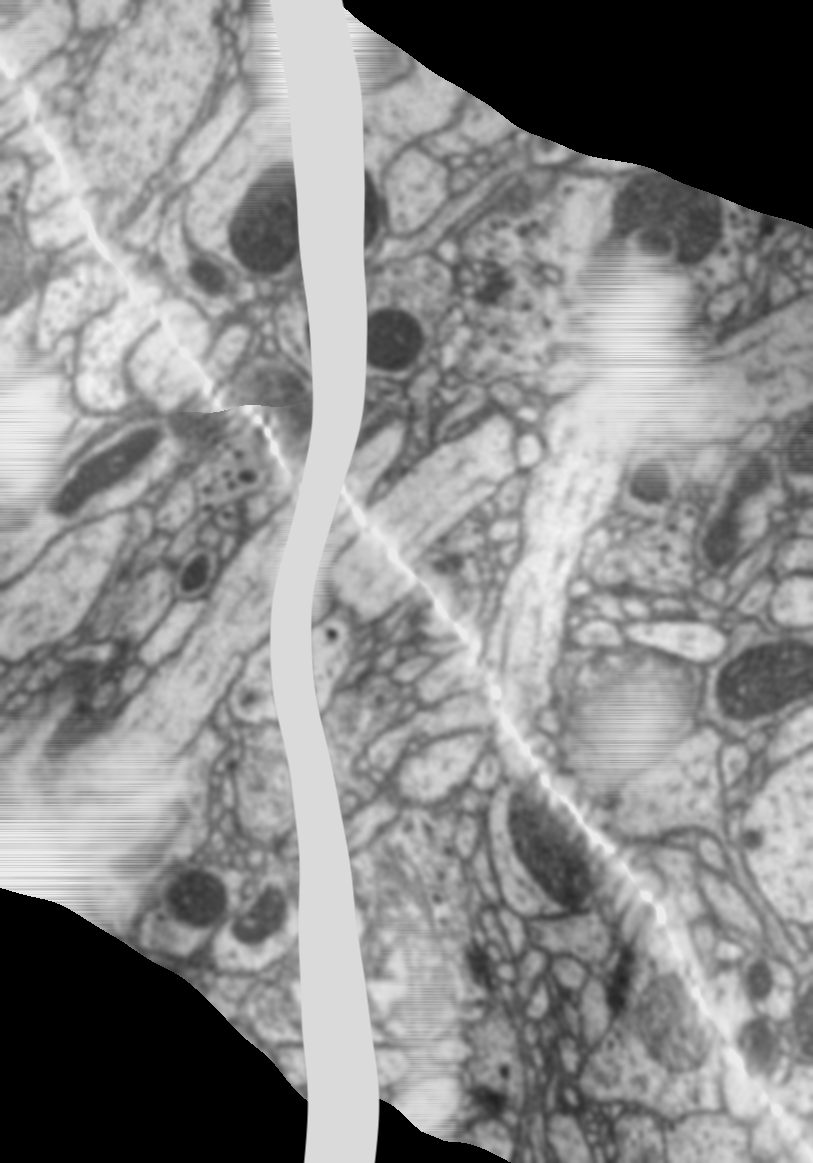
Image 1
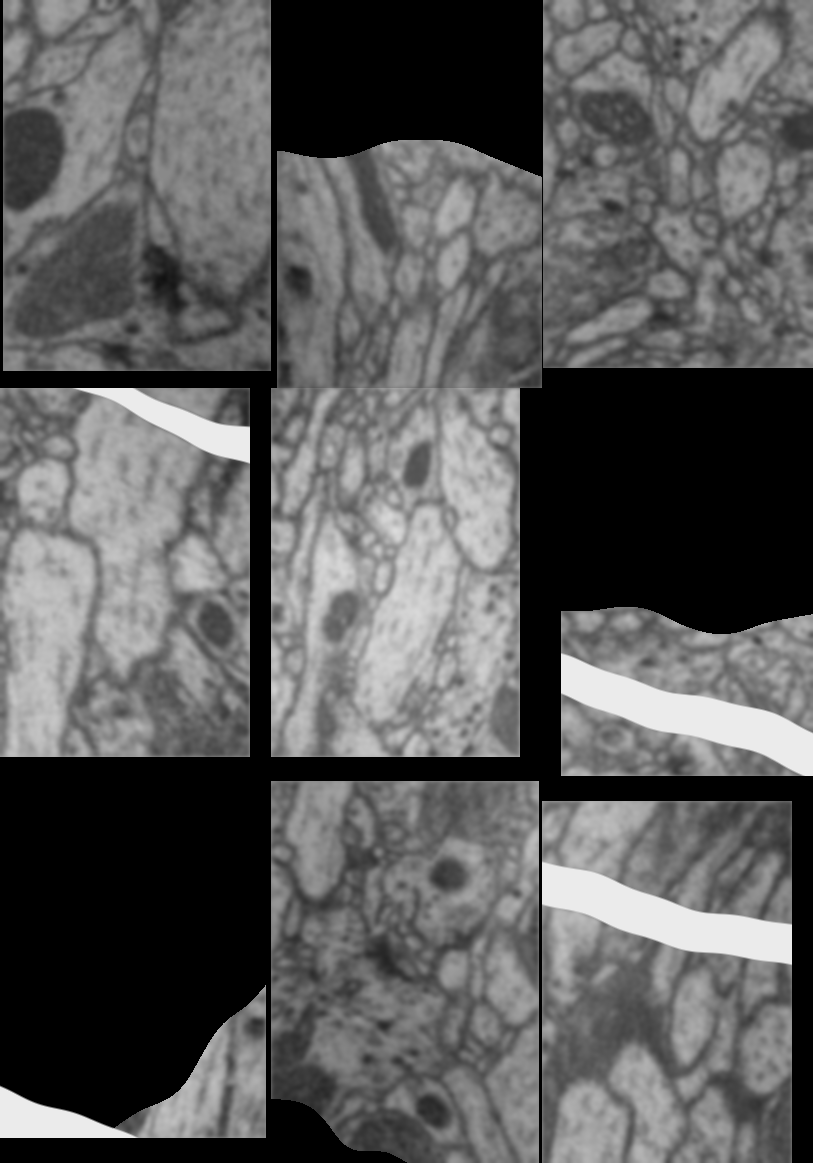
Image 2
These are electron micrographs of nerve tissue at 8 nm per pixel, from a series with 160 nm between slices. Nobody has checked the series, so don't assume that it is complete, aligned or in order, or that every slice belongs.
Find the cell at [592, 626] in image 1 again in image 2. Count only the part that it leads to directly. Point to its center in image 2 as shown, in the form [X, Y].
[669, 285]

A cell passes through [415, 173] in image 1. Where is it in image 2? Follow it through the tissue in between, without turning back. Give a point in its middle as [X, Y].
[510, 992]

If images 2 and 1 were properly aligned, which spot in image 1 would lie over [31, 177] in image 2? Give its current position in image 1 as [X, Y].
[269, 197]

